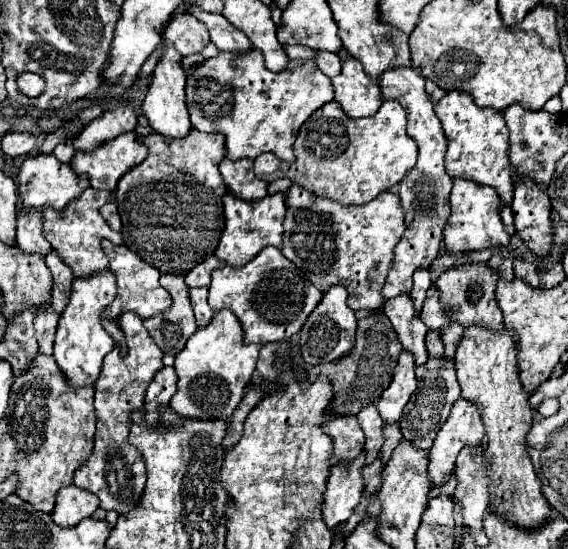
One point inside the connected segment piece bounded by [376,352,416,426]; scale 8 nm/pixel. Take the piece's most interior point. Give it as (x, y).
(395, 397)

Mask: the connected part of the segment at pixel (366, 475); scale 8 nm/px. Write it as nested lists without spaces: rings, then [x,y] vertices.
[[[380,460],[372,462],[362,470],[362,480],[364,480],[364,494],[374,494],[380,484],[382,484],[382,468],[384,464]]]

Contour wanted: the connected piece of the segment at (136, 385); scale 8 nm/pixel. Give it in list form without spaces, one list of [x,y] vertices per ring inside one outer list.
[[[126,312],[120,318],[120,328],[126,336],[128,356],[120,356],[120,346],[116,346],[106,358],[102,366],[102,374],[96,382],[96,416],[98,416],[98,430],[94,438],[94,450],[88,462],[76,472],[74,484],[78,488],[84,488],[100,498],[102,510],[114,510],[118,516],[130,512],[130,508],[138,506],[138,500],[142,498],[142,488],[146,482],[146,466],[140,458],[140,454],[128,444],[128,432],[130,432],[130,412],[138,412],[138,408],[144,408],[144,396],[146,396],[146,384],[154,380],[154,372],[158,368],[164,368],[162,364],[162,350],[150,340],[150,334],[146,332],[142,320],[134,312]]]

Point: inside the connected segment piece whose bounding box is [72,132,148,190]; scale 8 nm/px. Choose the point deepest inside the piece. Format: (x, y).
(108, 163)

